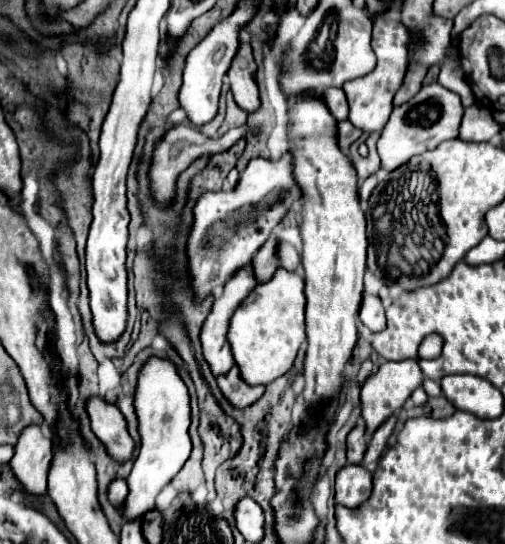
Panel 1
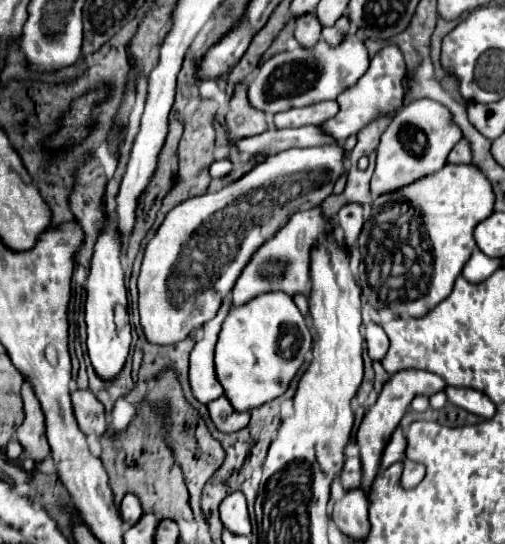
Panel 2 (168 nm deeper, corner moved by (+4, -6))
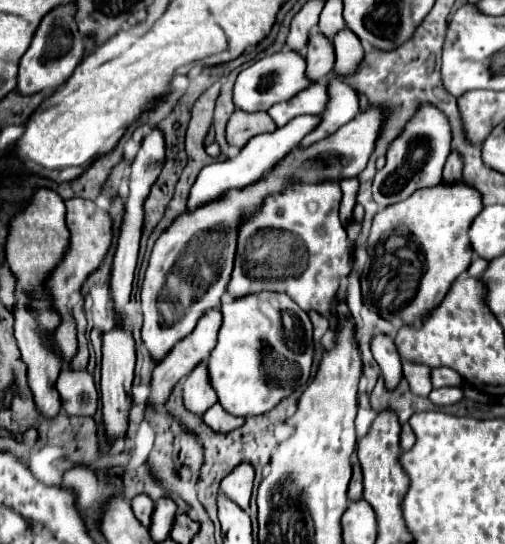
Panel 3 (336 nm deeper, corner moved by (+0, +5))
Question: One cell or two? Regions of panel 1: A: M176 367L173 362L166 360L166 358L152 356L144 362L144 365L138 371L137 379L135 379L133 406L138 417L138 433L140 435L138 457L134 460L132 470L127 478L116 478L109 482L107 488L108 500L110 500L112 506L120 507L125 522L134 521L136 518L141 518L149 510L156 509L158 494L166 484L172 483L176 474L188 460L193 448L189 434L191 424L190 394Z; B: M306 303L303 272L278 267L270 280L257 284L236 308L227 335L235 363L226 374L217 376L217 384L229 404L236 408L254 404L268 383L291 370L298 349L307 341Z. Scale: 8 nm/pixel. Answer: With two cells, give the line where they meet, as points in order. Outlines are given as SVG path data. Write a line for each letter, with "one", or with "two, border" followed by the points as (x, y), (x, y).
A: two, border (125, 479), (126, 494), (120, 507)
B: two, border (235, 362), (243, 379), (252, 385), (263, 384), (265, 386)

